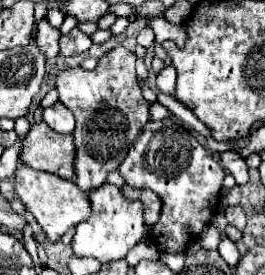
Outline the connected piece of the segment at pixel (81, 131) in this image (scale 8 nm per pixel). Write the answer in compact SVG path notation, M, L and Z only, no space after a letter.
M118 45L98 61L94 71L74 67L56 77L60 101L76 117L76 183L84 191L100 187L106 181L106 175L118 169L140 129L150 121L148 101L142 97L136 81L134 61L134 53Z

